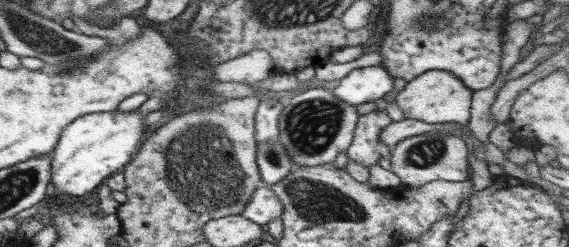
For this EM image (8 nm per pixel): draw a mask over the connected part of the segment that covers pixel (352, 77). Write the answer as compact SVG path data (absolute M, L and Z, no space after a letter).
M380 65L367 66L350 70L344 77L340 79L338 85L334 88L334 96L345 104L356 107L363 102L378 102L381 103L386 92L390 91L393 86L394 78L382 68Z

